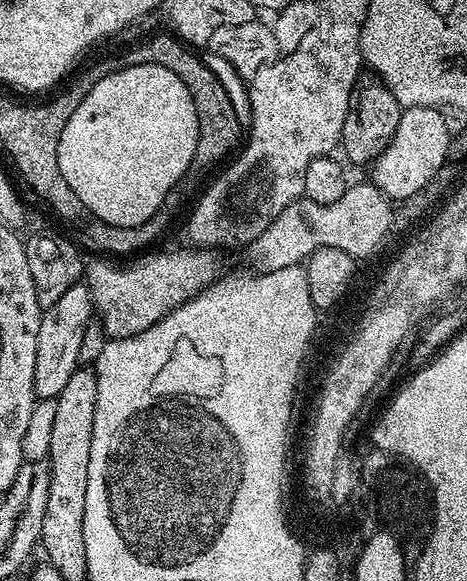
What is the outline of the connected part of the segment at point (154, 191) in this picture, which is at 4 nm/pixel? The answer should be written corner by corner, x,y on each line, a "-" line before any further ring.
158,63
120,67
85,94
67,125
63,125
57,146
59,169
94,220
124,227
143,225
143,221
166,206
168,199
165,198
172,193
173,186
191,171
200,140
201,122
195,101
187,85
183,85
171,69
163,69

